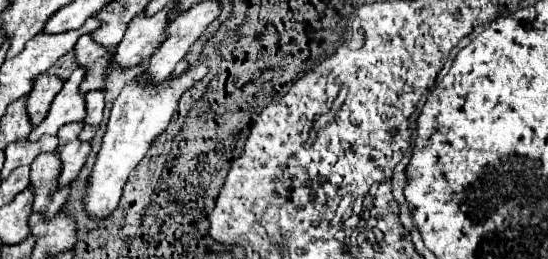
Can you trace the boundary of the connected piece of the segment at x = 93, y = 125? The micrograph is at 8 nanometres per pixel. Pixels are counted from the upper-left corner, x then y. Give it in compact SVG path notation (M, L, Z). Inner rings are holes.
M95 90L95 92L87 92L85 100L87 100L87 116L85 116L85 128L83 128L79 138L81 140L91 140L97 134L99 124L103 120L105 96L103 96L101 90Z

